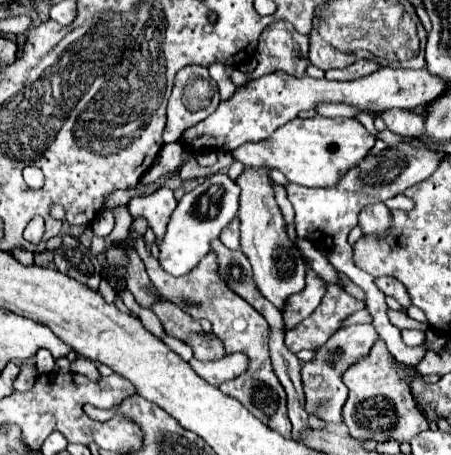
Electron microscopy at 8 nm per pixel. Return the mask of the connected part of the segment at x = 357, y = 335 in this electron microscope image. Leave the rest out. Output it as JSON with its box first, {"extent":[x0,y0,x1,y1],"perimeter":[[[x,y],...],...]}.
{"extent":[302,324,376,422],"perimeter":[[[350,324],[344,328],[338,328],[328,344],[316,352],[316,358],[312,362],[306,362],[302,366],[302,384],[304,384],[304,394],[306,394],[306,408],[308,414],[316,414],[320,420],[332,420],[332,422],[342,422],[342,406],[344,400],[348,398],[348,388],[344,382],[340,382],[340,376],[348,364],[354,364],[356,360],[364,358],[372,344],[376,342],[376,330],[372,324]]]}

